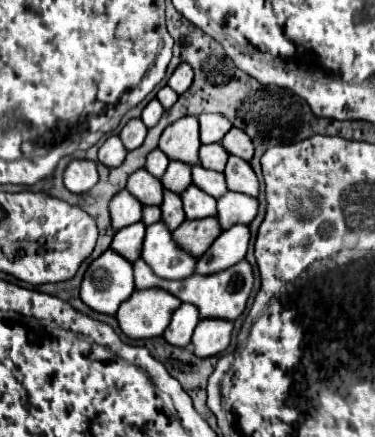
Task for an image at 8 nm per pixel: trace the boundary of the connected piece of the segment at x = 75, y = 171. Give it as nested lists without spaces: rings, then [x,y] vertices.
[[[72,161],[64,171],[64,185],[72,193],[86,193],[98,183],[98,171],[94,161]]]

